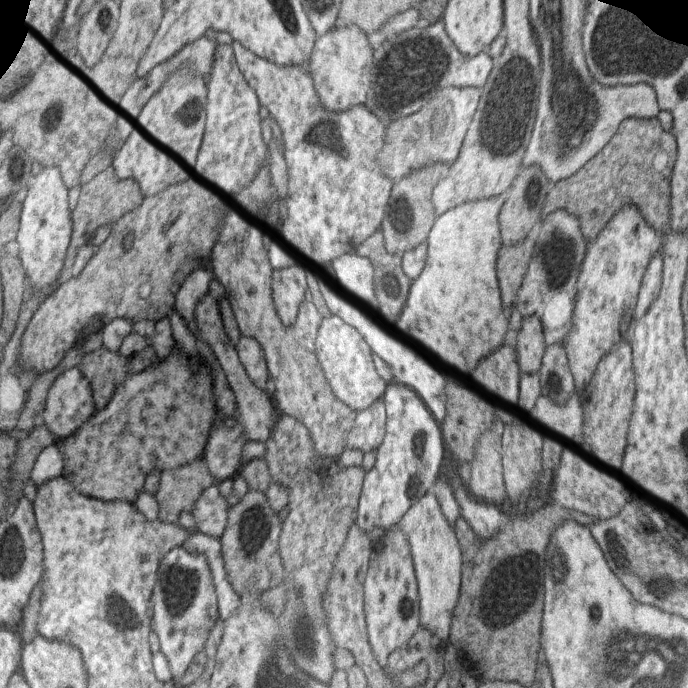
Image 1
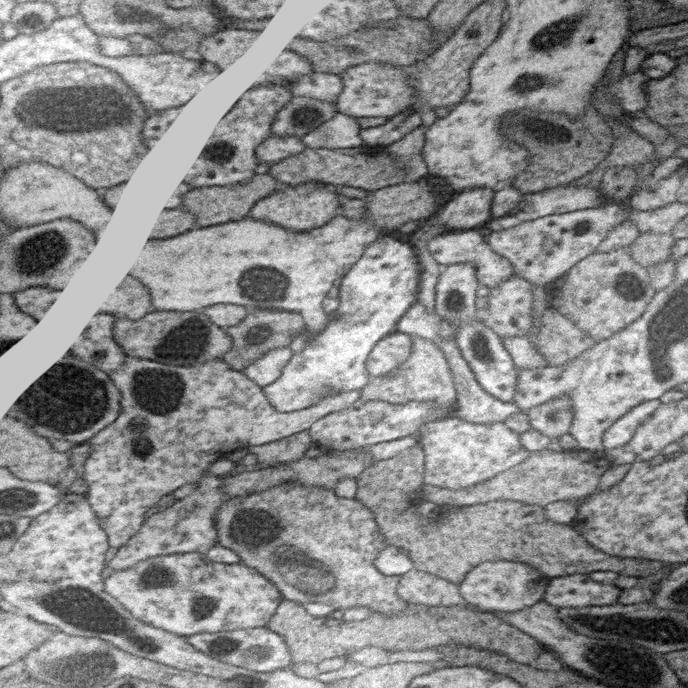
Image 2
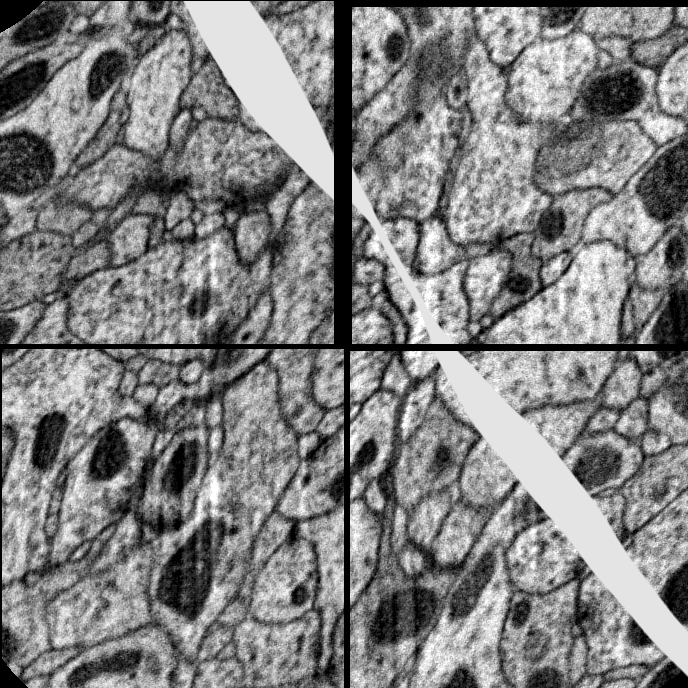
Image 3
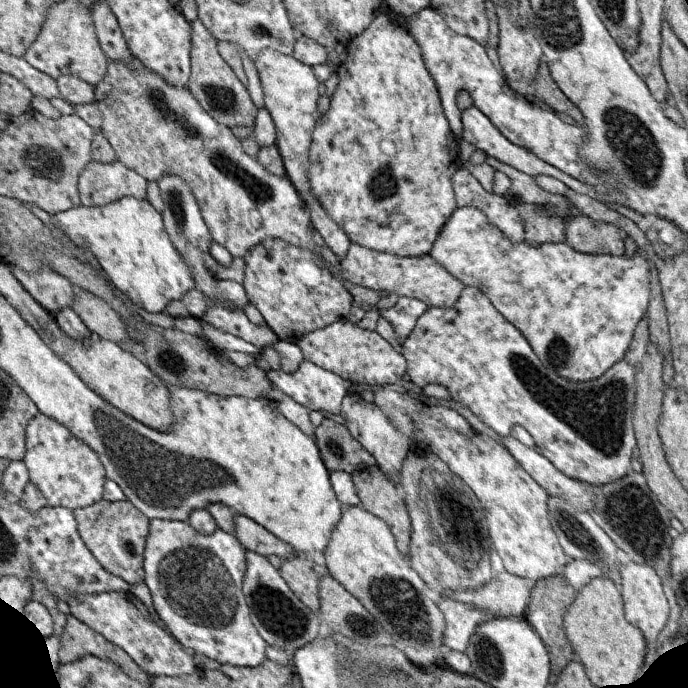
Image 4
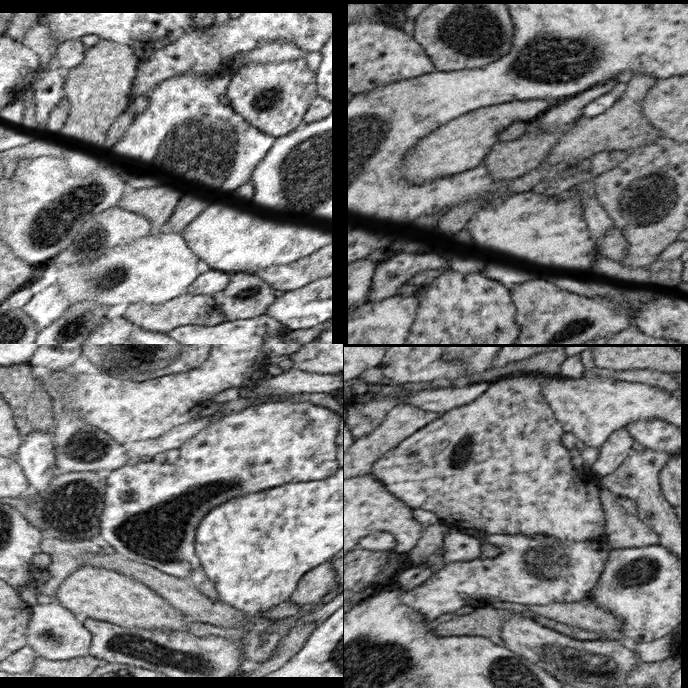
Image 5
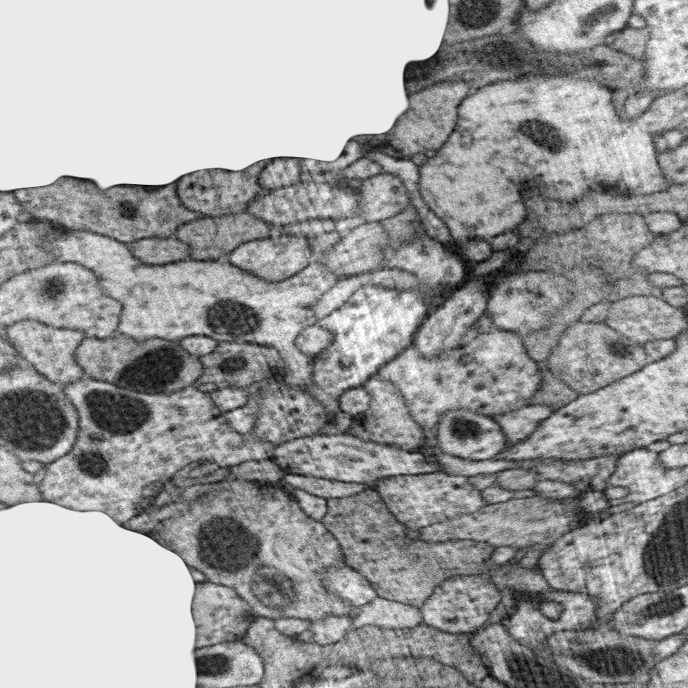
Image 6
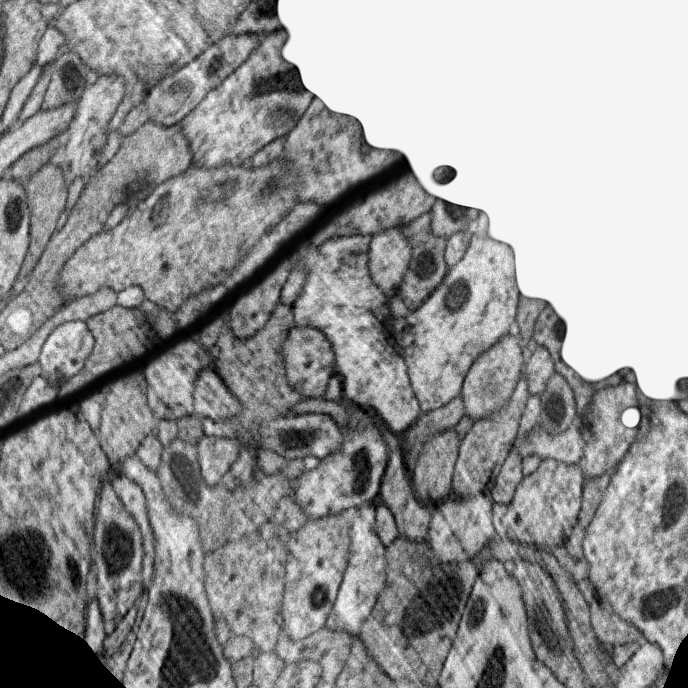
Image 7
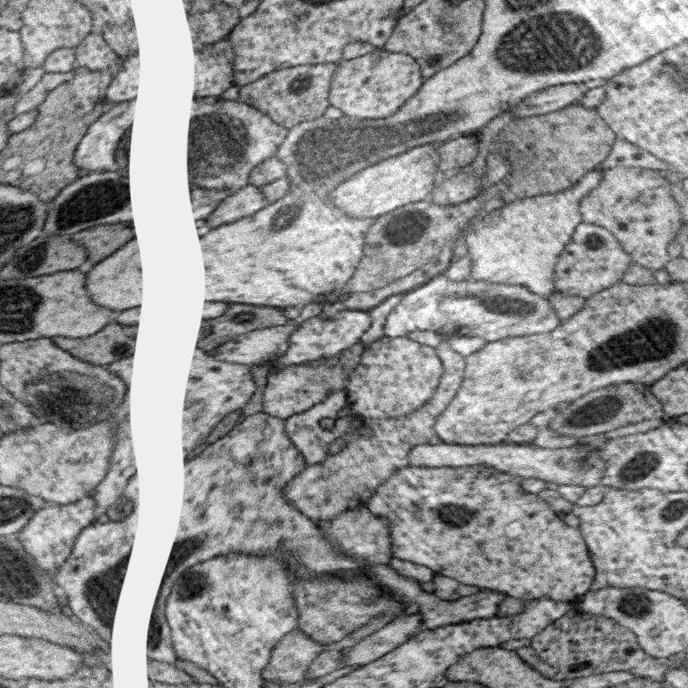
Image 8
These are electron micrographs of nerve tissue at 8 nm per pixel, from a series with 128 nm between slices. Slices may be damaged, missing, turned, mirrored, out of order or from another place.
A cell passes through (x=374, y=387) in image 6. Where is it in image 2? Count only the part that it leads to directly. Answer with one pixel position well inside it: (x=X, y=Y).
(x=426, y=375)

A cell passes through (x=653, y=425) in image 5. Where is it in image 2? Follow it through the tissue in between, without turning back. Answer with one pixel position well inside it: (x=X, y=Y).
(x=671, y=422)

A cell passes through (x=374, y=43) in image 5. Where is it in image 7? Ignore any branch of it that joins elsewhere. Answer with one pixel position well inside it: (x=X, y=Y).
(x=546, y=506)

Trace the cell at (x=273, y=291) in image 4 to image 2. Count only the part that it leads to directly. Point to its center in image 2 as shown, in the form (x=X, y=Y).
(x=389, y=354)

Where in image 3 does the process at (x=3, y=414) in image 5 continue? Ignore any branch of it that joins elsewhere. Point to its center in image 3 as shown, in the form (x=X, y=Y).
(x=644, y=11)

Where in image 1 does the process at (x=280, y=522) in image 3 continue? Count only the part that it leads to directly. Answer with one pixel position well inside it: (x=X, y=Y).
(x=342, y=600)

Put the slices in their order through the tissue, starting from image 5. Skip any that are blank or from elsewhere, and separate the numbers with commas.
5, 4, 8, 3, 1, 7, 2, 6

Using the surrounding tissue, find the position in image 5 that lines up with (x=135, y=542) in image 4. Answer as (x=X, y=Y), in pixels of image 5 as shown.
(x=259, y=113)

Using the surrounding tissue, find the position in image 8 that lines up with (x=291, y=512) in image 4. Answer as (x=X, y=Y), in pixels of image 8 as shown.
(x=220, y=257)

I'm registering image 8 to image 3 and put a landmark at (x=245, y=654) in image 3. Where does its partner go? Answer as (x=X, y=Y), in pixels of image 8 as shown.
(x=658, y=236)

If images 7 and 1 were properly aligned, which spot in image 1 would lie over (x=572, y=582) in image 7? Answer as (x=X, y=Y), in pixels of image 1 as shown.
(x=647, y=520)

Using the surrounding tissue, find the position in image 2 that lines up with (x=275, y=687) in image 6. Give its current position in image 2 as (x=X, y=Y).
(x=301, y=667)

